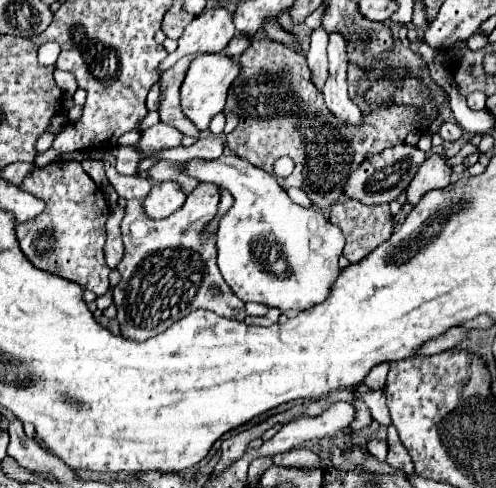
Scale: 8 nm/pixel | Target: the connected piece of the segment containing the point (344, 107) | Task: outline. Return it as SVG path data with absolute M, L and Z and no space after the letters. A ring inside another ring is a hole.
M341 34L329 36L329 48L327 48L329 80L327 80L327 86L323 88L323 96L325 96L327 108L335 114L335 118L345 120L351 126L359 126L359 122L363 122L365 114L347 96L347 64L349 64L349 60L347 60L345 46L347 46L347 42Z

